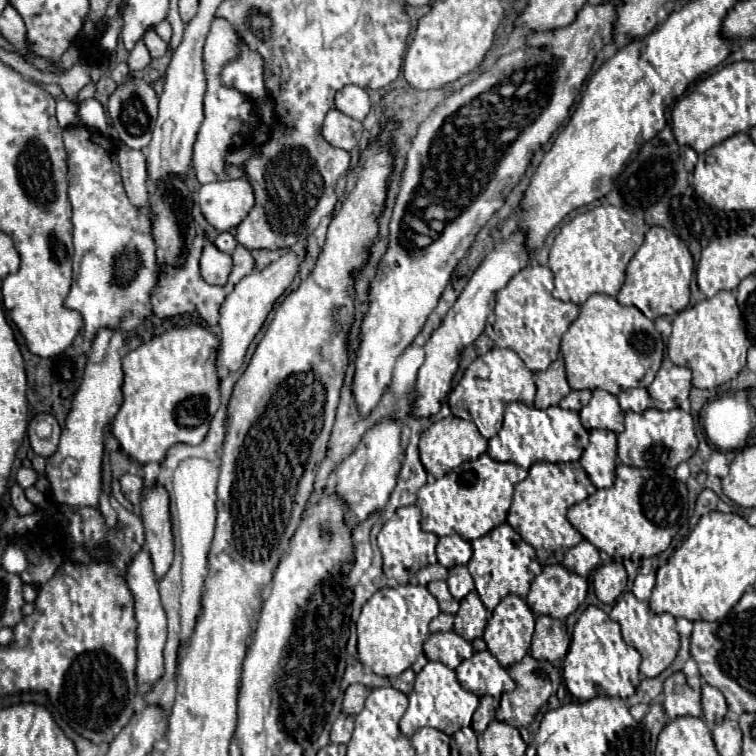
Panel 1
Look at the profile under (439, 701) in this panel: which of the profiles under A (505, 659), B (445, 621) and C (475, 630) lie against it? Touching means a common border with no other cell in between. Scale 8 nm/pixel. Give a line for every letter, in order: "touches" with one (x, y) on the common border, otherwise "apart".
A: apart
B: apart
C: apart

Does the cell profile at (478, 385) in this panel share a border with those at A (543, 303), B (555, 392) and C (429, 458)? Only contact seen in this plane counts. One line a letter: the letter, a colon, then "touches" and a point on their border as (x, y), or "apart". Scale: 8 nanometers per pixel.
A: touches (518, 357)
B: touches (535, 389)
C: touches (474, 424)

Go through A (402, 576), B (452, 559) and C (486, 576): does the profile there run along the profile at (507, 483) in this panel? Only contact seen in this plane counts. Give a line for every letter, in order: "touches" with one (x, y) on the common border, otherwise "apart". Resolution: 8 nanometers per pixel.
A: touches (420, 523)
B: touches (458, 535)
C: touches (488, 531)

